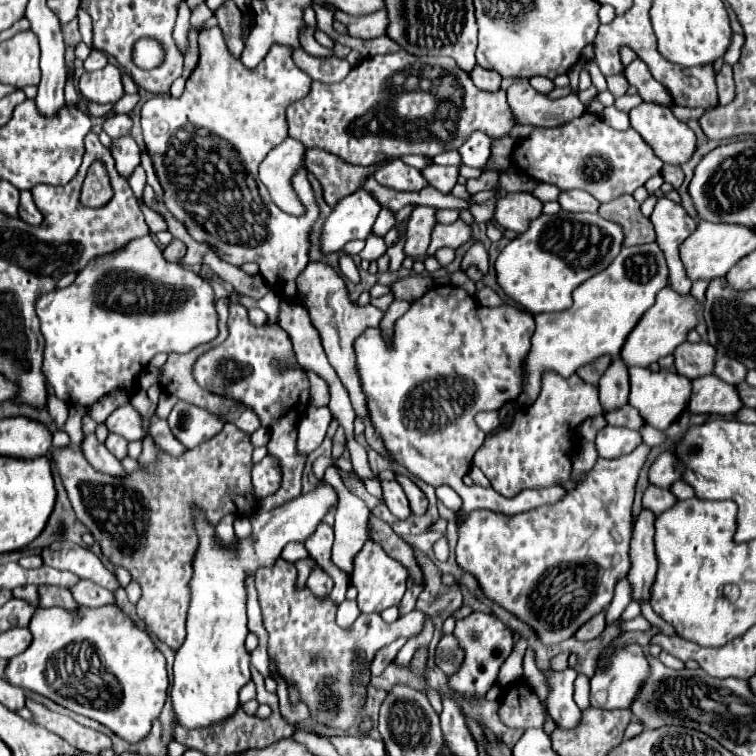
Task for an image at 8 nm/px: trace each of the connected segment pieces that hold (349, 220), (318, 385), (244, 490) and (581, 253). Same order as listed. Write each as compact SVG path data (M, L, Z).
M357 190L339 200L323 224L321 252L335 254L349 240L367 238L379 212L381 208L377 202L373 202L369 194L363 194L363 190Z
M307 372L309 380L311 380L311 396L309 396L309 404L311 406L327 406L329 404L329 388L327 384L313 372Z
M231 422L223 426L223 430L203 442L201 446L183 452L181 456L171 456L165 450L161 450L153 438L143 440L143 452L139 456L139 470L127 474L125 478L115 478L111 474L101 474L95 470L79 448L55 448L53 460L57 464L57 470L63 478L65 490L69 494L71 506L77 514L77 518L87 526L87 530L93 534L93 538L99 542L101 552L105 558L109 558L111 564L123 566L131 572L133 580L139 582L143 596L137 602L137 614L147 624L147 628L165 642L171 650L179 650L187 630L185 630L185 618L189 608L189 580L193 576L193 558L197 554L199 538L195 530L195 516L193 508L199 508L205 516L205 520L211 526L217 526L223 516L237 514L251 516L255 514L259 502L251 484L251 454L253 454L251 436Z
M559 212L555 216L541 214L527 232L511 240L495 262L497 280L507 296L525 306L531 314L563 312L573 300L571 292L587 278L605 270L621 252L621 226L601 218L599 214Z

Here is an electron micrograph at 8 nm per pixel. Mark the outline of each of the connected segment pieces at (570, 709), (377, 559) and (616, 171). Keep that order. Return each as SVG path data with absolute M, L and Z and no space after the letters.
M567 668L563 672L547 670L545 676L551 686L547 704L549 704L549 712L555 720L555 724L563 730L577 728L581 722L581 710L573 700L573 682L577 678L577 672L571 668Z
M369 540L369 542L363 546L363 550L357 554L357 558L355 558L351 582L358 591L356 601L360 611L361 609L365 609L365 606L362 605L367 605L367 612L383 612L385 608L397 606L397 604L401 602L401 598L403 598L403 594L405 594L407 574L405 574L405 568L403 568L403 566L397 566L397 562L393 562L393 558L389 558L389 556L381 550L381 546L379 546L377 542Z
M583 112L579 118L563 124L563 126L557 126L557 128L549 128L549 130L545 128L545 130L531 132L527 138L523 138L515 144L511 162L517 172L521 172L537 182L553 184L559 190L577 190L579 188L579 190L593 194L593 198L599 202L609 202L623 194L633 194L651 176L659 174L661 166L663 166L663 162L655 156L653 148L633 128L629 128L627 132L613 130L597 114L591 114L591 112Z

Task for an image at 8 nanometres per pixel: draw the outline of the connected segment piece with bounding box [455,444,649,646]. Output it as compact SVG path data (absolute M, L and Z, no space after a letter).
M641 444L637 450L617 460L599 458L587 478L555 504L543 504L511 518L491 510L469 512L459 524L459 542L455 548L459 568L475 576L485 598L529 624L545 646L561 644L571 638L585 622L611 604L615 584L629 574L633 492L647 454L649 446Z

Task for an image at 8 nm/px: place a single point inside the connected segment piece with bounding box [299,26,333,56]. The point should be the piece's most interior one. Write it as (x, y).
(306, 37)

